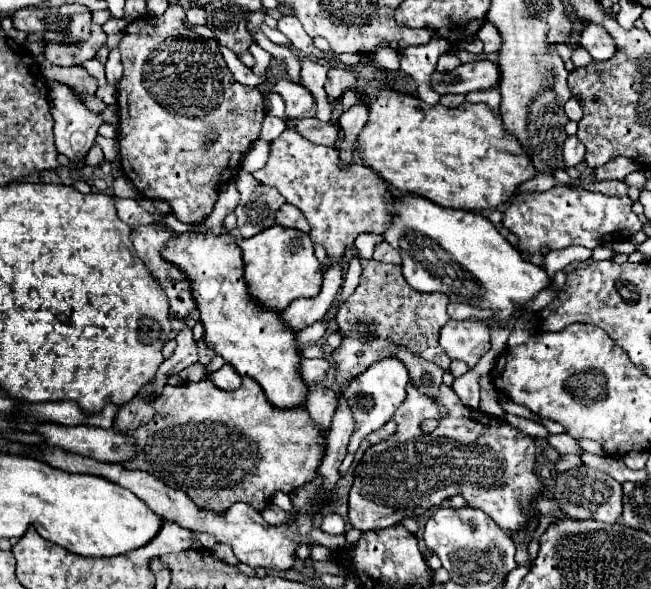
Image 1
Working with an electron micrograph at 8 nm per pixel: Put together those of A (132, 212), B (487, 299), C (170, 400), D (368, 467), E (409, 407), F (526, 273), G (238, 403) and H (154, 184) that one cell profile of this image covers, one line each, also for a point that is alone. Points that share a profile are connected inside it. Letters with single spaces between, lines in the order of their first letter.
A
B F
C G
D E
H

